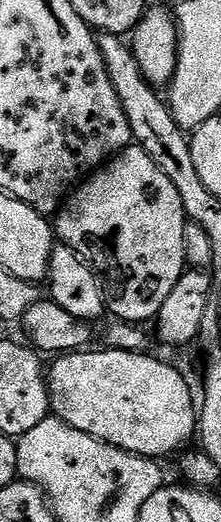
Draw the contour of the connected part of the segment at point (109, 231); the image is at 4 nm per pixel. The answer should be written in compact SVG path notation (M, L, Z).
M128 147L100 165L64 200L54 218L53 228L54 236L78 253L99 278L106 312L121 321L144 323L158 317L161 303L169 299L169 291L177 287L188 268L185 247L185 227L188 223L181 195L177 195L177 187L173 187L165 171L161 171L161 167L157 167L143 149Z

